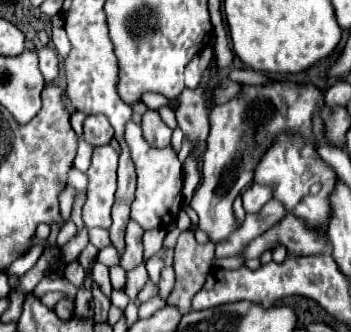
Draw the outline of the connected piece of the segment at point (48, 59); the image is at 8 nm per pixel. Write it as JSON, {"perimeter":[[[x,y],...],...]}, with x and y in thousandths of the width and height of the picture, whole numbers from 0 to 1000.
{"perimeter":[[[103,142],[103,166],[108,166],[108,202],[114,202],[114,220],[125,226],[125,238],[131,238],[131,250],[148,250],[154,238],[160,238],[160,226],[165,226],[165,196],[171,196],[171,184],[165,184],[165,166],[160,166],[160,154],[148,148],[148,142]]]}

